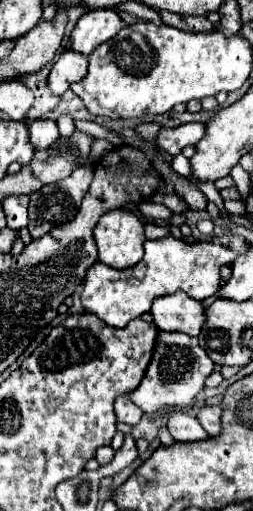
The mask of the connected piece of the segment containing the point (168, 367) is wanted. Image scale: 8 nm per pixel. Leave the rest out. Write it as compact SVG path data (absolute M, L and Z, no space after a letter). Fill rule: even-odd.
M158 330L156 350L152 352L148 372L142 384L134 392L130 392L130 398L144 412L156 412L162 406L188 406L194 400L194 396L204 388L204 380L212 374L212 370L214 362L198 344L196 336Z

